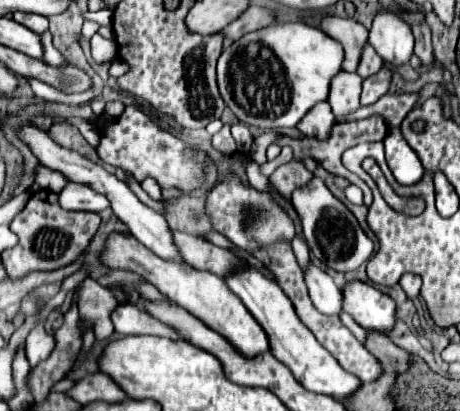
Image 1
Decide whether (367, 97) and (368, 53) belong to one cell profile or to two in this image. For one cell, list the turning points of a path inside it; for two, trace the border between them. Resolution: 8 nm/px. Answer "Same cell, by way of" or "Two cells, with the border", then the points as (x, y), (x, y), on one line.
Two cells, with the border (363, 79), (367, 79), (371, 76), (374, 76), (377, 72), (379, 72), (379, 70), (382, 70), (386, 65)

